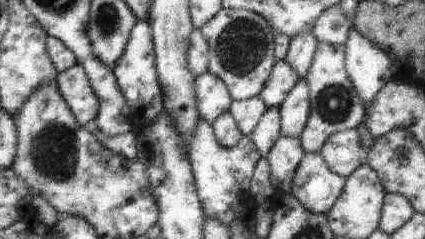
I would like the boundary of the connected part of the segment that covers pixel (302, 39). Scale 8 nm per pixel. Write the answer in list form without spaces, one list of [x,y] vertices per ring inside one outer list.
[[[304,30],[290,39],[286,61],[299,78],[306,77],[317,45],[317,39],[313,36],[311,30]]]

